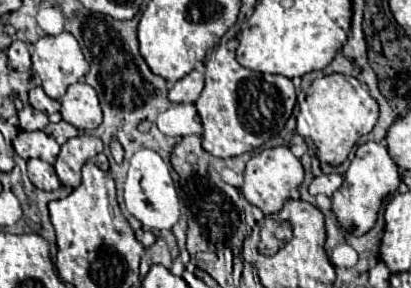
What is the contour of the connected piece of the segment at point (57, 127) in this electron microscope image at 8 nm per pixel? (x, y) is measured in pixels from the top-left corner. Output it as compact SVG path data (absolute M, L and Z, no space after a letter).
M59 121L59 123L49 123L45 129L43 129L49 137L53 137L59 145L67 143L71 137L77 137L79 135L79 129L75 129L71 123L67 121Z

